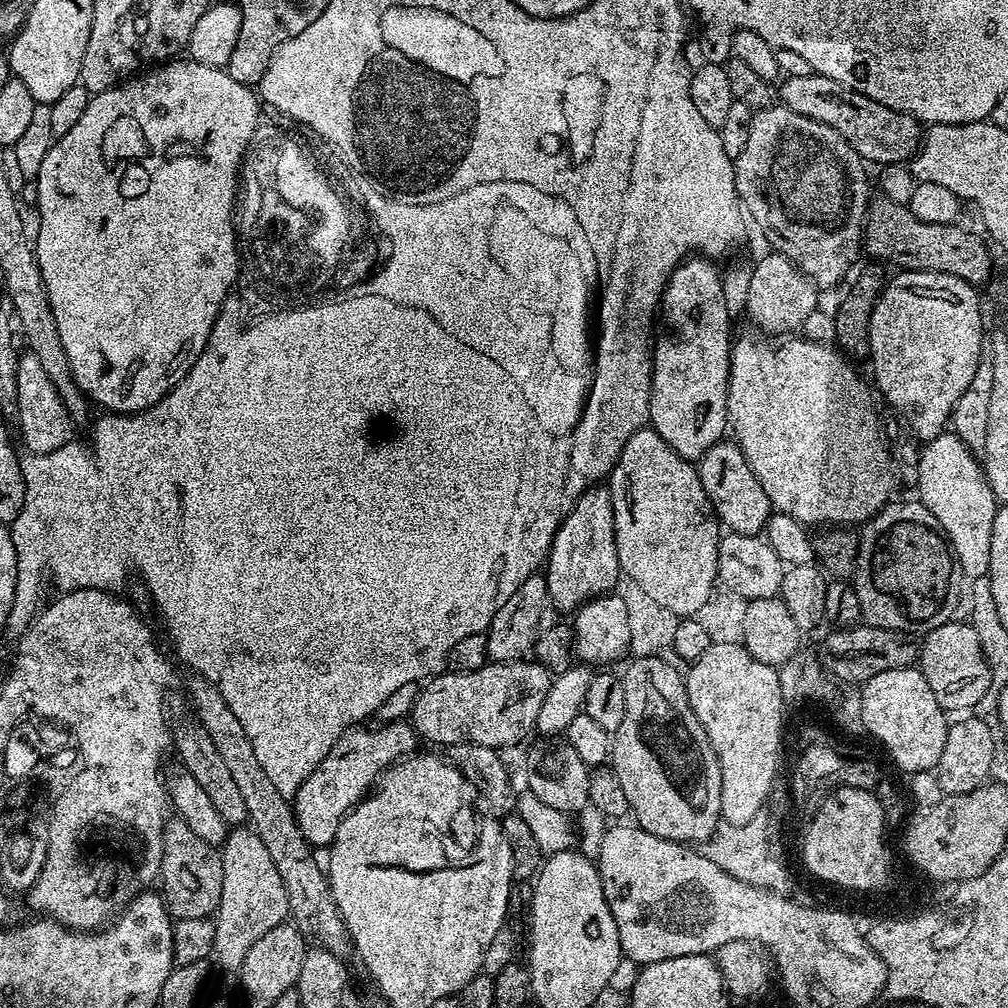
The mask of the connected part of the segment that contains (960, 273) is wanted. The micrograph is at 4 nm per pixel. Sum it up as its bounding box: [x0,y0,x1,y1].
[862,195,992,286]

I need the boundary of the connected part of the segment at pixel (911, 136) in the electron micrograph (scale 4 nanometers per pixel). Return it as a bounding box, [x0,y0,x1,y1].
[778,74,922,165]

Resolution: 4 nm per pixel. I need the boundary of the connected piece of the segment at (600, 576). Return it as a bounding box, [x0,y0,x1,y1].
[544,484,621,613]

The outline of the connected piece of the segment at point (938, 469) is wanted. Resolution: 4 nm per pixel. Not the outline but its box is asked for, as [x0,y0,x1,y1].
[915,430,998,581]

